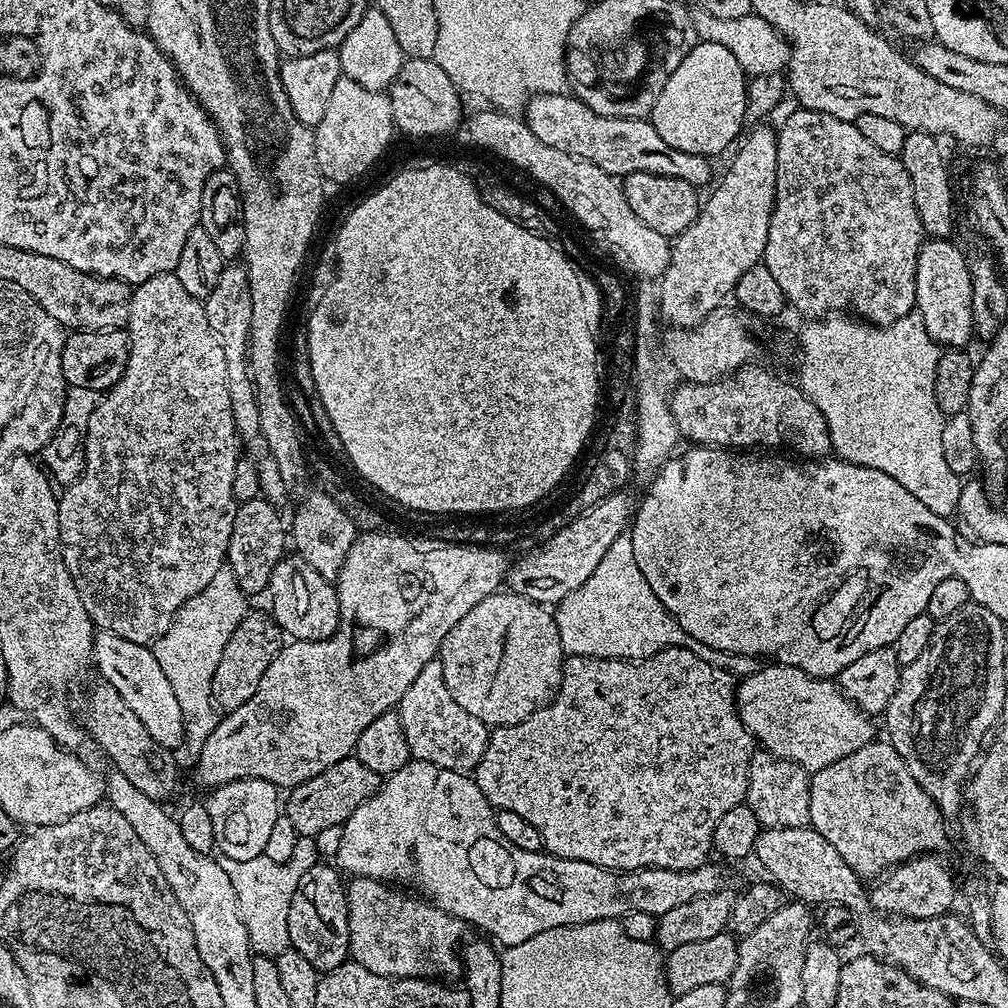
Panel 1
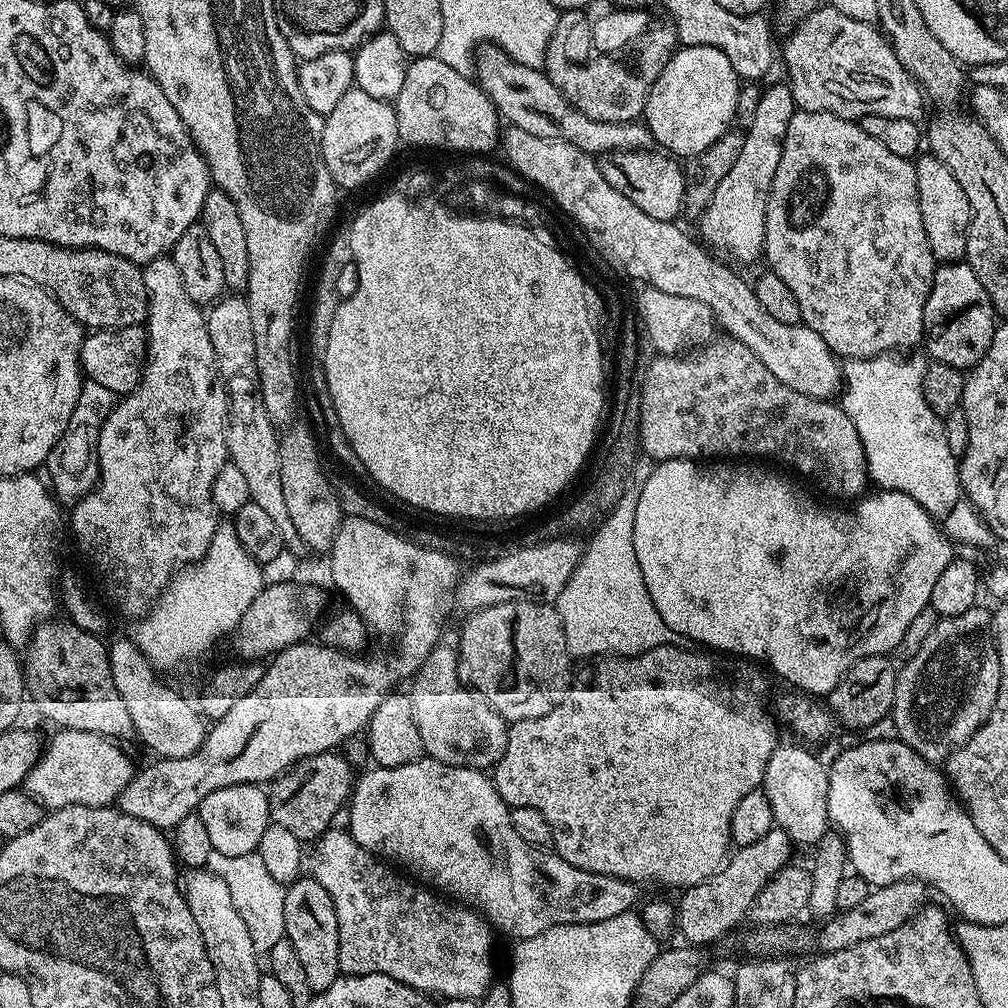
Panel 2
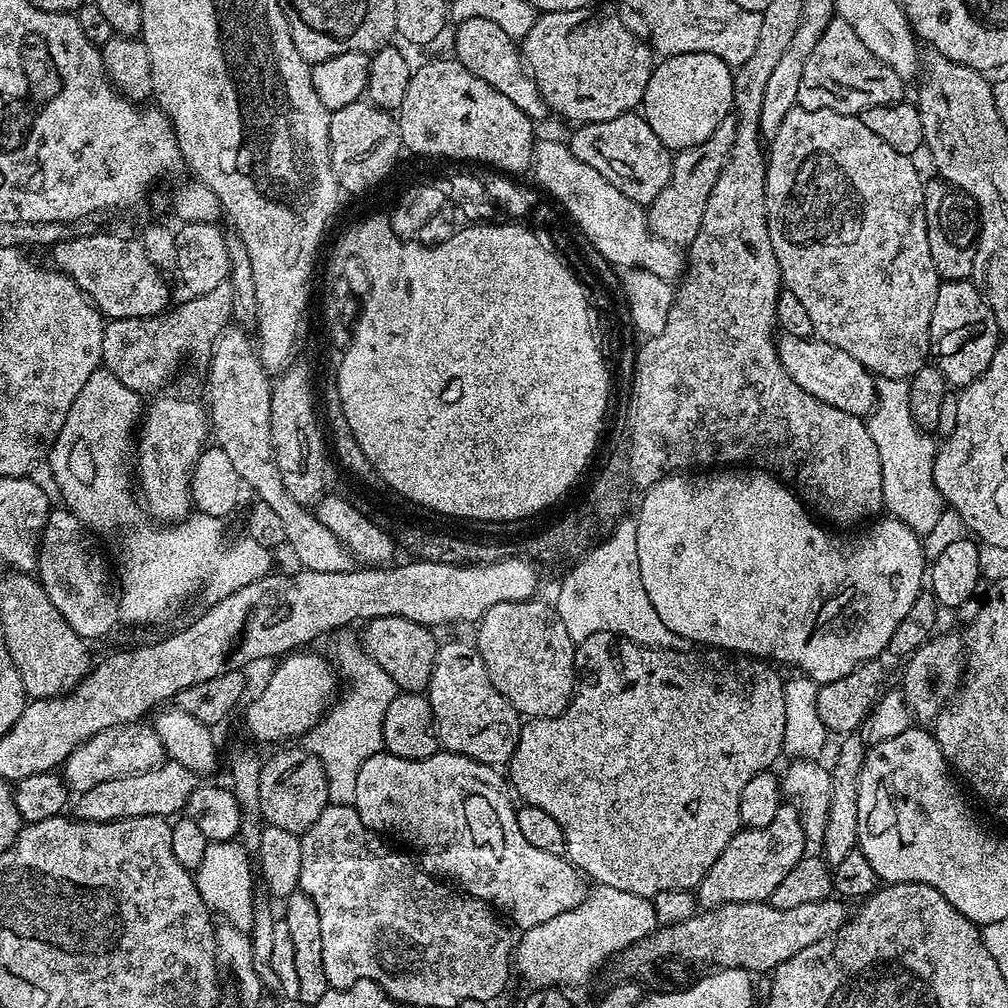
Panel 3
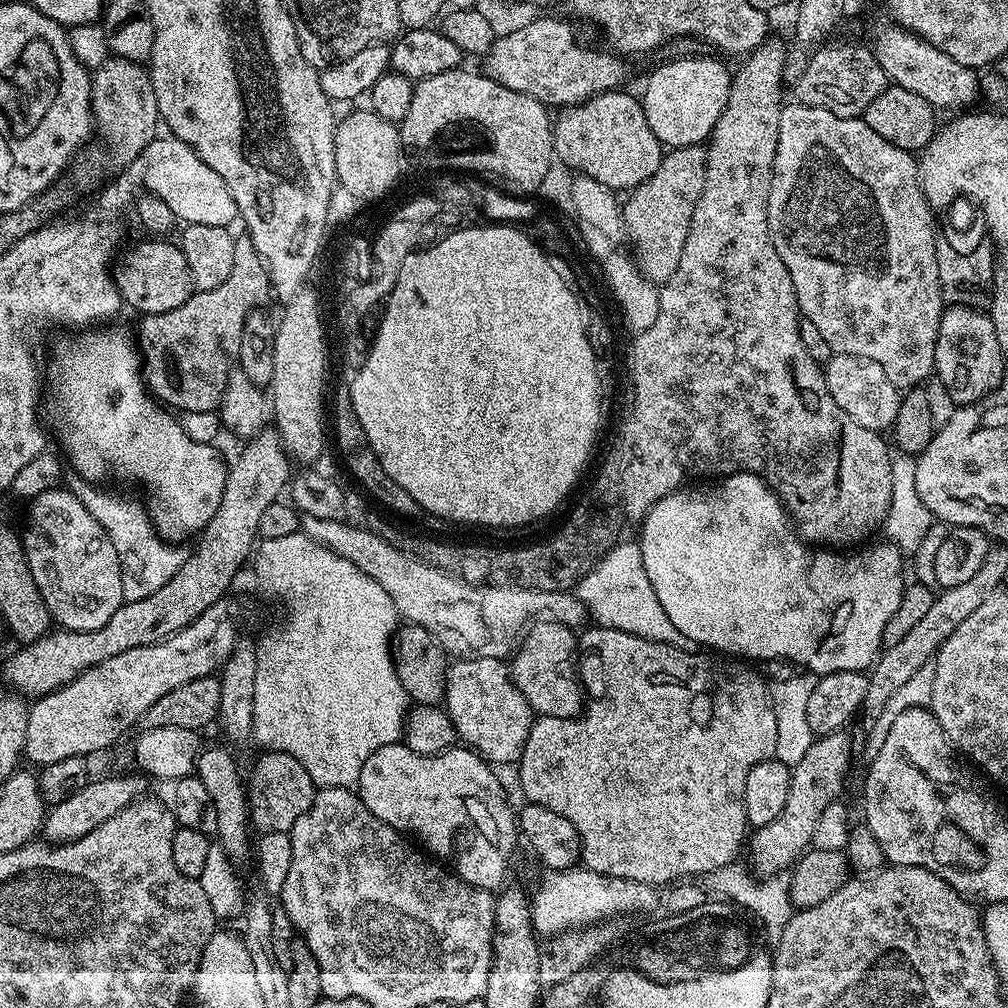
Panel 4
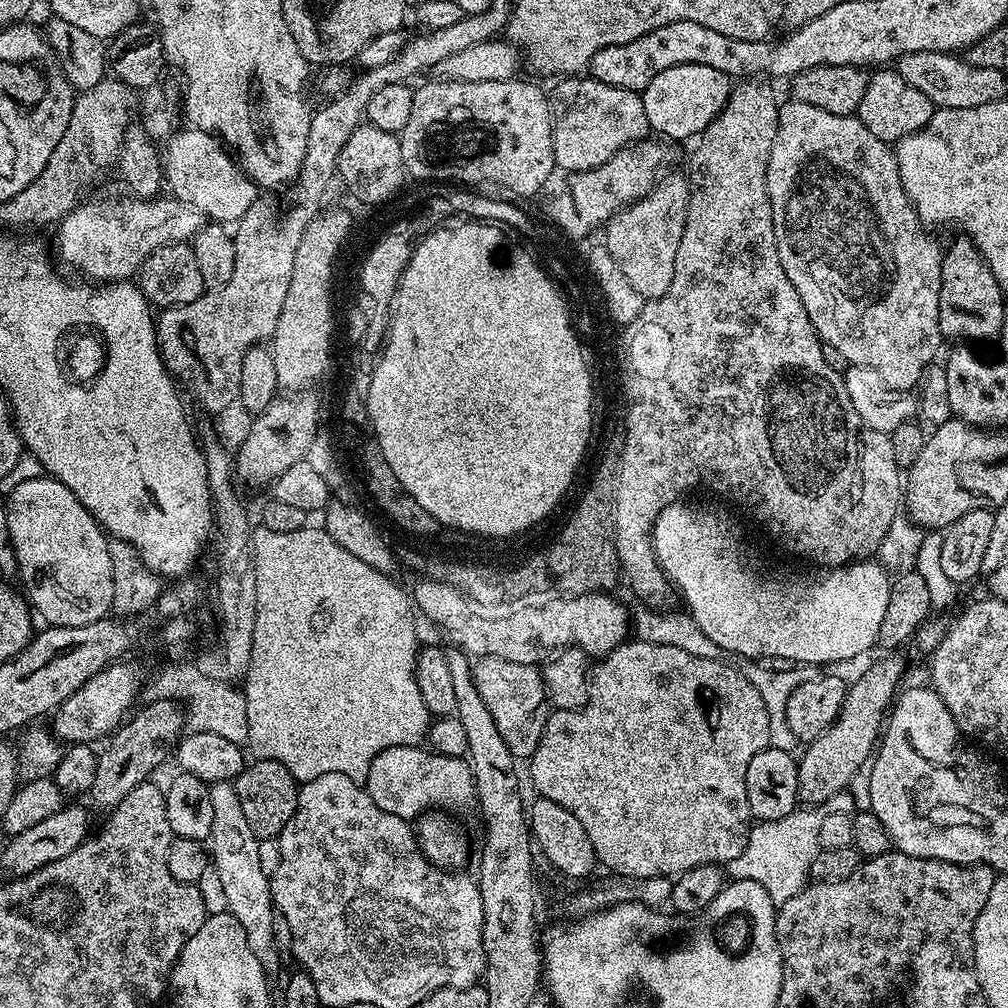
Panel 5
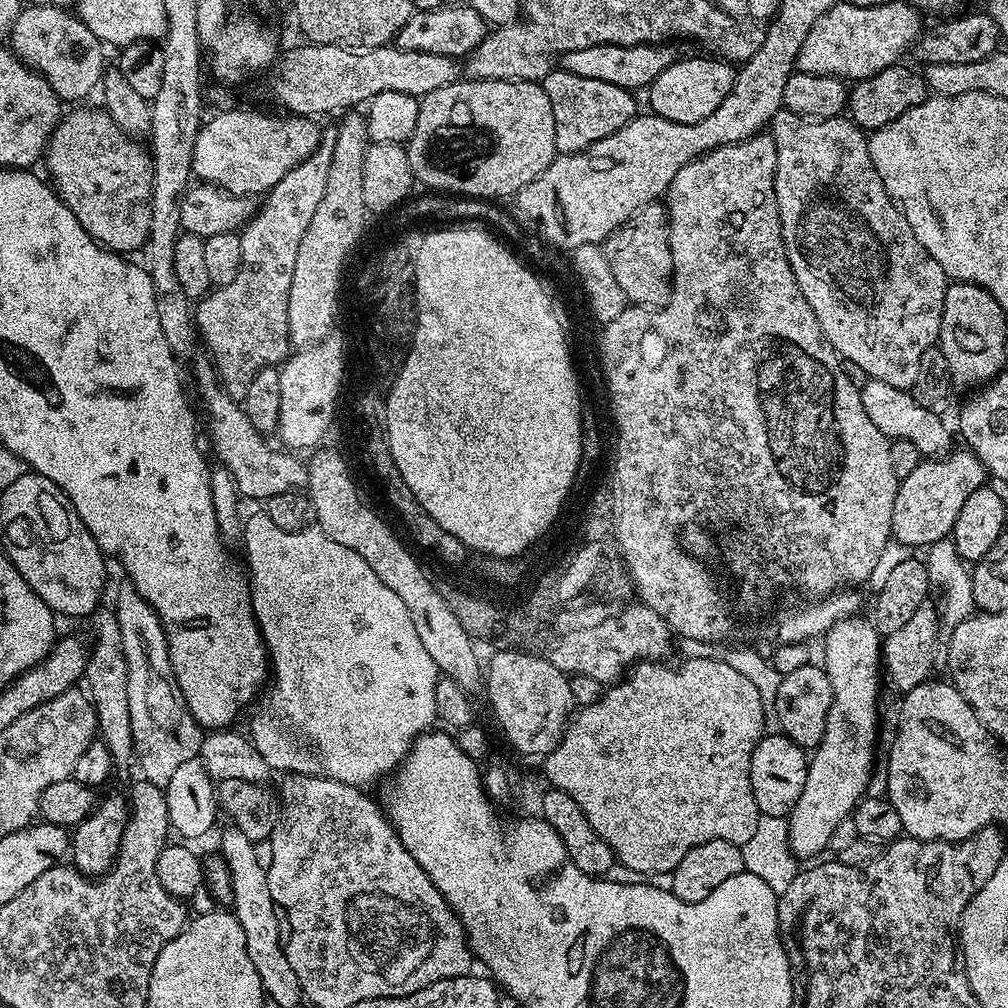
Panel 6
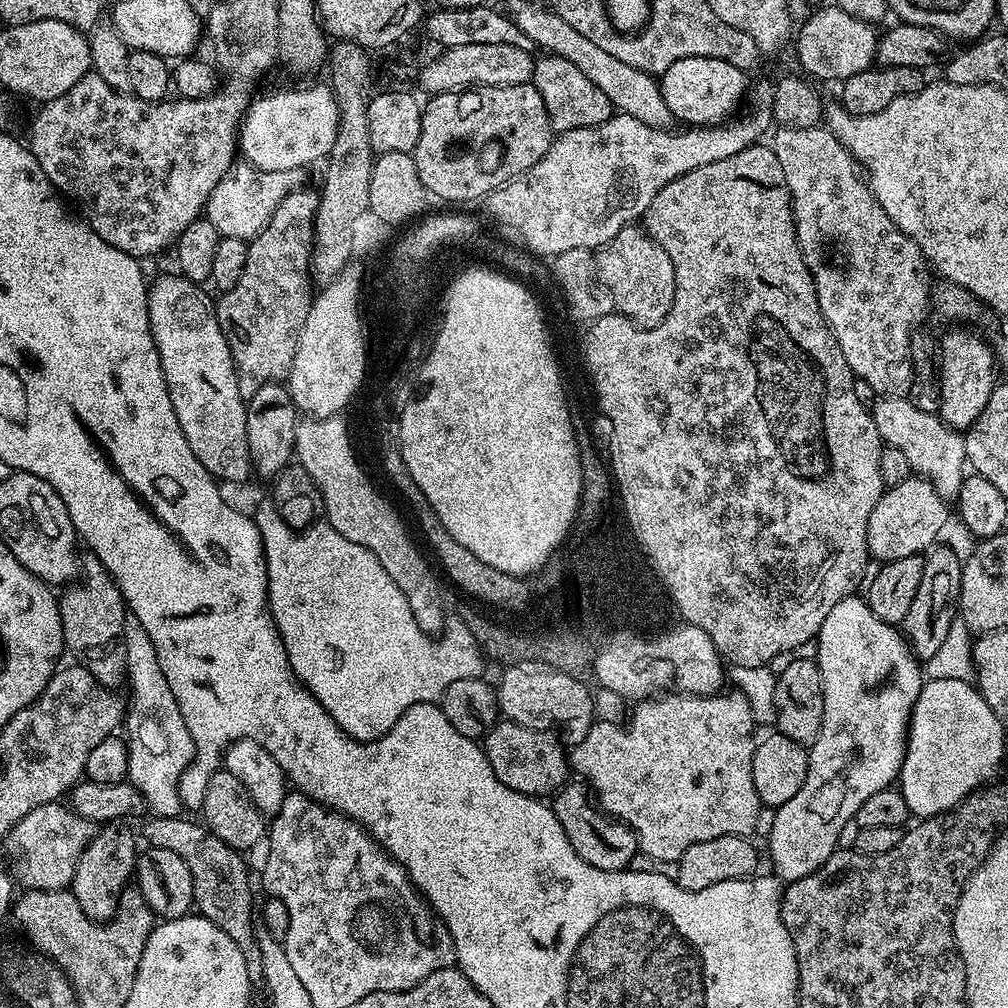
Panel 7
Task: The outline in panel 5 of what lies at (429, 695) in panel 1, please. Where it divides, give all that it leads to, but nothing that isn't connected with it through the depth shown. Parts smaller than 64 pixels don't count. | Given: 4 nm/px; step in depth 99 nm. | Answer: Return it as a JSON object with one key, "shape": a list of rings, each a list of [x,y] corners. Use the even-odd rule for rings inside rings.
{"shape":[[[481,656],[475,661],[474,675],[478,694],[482,694],[482,702],[486,702],[486,710],[490,710],[494,726],[498,726],[498,734],[502,734],[502,742],[506,742],[513,756],[531,758],[550,715],[548,689],[544,686],[541,669],[531,664]]]}

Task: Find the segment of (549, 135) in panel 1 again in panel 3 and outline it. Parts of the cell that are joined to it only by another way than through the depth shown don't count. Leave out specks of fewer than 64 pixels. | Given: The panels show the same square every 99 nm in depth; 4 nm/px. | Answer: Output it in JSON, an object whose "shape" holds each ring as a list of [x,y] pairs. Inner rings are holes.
{"shape":[[[466,18],[459,21],[456,27],[456,52],[454,58],[470,74],[478,74],[482,82],[490,82],[498,94],[506,94],[518,110],[525,112],[533,122],[540,122],[550,116],[548,103],[542,98],[538,86],[528,75],[528,69],[524,67],[523,59],[517,41],[502,26],[490,22],[490,18]]]}

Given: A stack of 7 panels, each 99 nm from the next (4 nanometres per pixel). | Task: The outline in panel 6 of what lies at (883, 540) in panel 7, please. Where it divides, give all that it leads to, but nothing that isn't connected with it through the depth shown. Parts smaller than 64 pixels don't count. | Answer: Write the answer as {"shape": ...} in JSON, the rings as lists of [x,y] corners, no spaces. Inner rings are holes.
{"shape":[[[967,450],[956,451],[949,451],[939,458],[921,459],[914,474],[910,474],[910,478],[900,481],[892,511],[892,540],[895,543],[906,544],[909,549],[916,550],[916,548],[923,549],[929,544],[945,539],[951,533],[954,522],[958,518],[958,510],[962,510],[966,498],[970,498],[970,494],[974,494],[974,490],[985,487],[986,473],[978,457]]]}

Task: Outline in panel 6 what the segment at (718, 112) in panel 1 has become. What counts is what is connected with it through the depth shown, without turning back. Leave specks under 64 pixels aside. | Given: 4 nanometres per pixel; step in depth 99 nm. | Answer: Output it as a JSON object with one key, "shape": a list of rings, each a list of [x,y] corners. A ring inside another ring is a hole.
{"shape":[[[707,55],[696,56],[693,60],[677,58],[673,64],[666,66],[658,78],[648,85],[646,95],[648,104],[655,115],[666,118],[670,122],[693,124],[702,122],[722,106],[722,98],[732,92],[736,82],[736,74],[731,63],[720,58],[709,58]]]}

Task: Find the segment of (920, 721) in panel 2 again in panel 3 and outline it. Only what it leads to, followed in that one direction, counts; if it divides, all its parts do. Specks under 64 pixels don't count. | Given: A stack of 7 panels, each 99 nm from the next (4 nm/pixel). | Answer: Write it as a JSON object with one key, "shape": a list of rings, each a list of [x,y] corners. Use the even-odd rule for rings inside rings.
{"shape":[[[939,633],[912,653],[902,680],[902,695],[911,713],[922,722],[933,721],[953,699],[964,676],[965,645],[963,637]],[[928,720],[928,721],[924,721]]]}

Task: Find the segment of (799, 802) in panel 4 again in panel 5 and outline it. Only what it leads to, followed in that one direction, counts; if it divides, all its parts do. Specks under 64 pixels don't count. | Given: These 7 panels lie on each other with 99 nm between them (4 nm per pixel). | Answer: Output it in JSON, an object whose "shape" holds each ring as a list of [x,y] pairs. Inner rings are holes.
{"shape":[[[884,654],[881,660],[876,660],[853,684],[845,691],[842,710],[838,718],[818,738],[811,740],[798,756],[798,790],[800,800],[805,805],[827,804],[835,801],[835,796],[851,782],[852,778],[859,777],[859,768],[869,763],[874,749],[882,736],[882,725],[902,688],[902,681],[906,673],[906,665],[900,654]]]}

